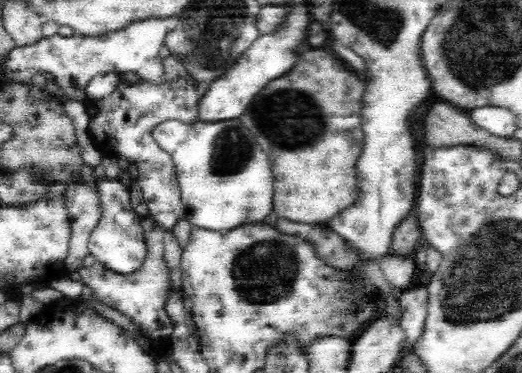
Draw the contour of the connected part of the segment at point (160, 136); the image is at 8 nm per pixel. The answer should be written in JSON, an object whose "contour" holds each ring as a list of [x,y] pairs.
{"contour":[[[239,119],[217,122],[195,122],[193,125],[177,120],[168,120],[157,125],[152,137],[159,147],[171,155],[180,189],[184,217],[202,229],[227,233],[235,226],[247,221],[263,221],[265,217],[273,217],[274,179],[269,159],[262,147],[257,145],[255,137],[249,129],[241,127]]]}

